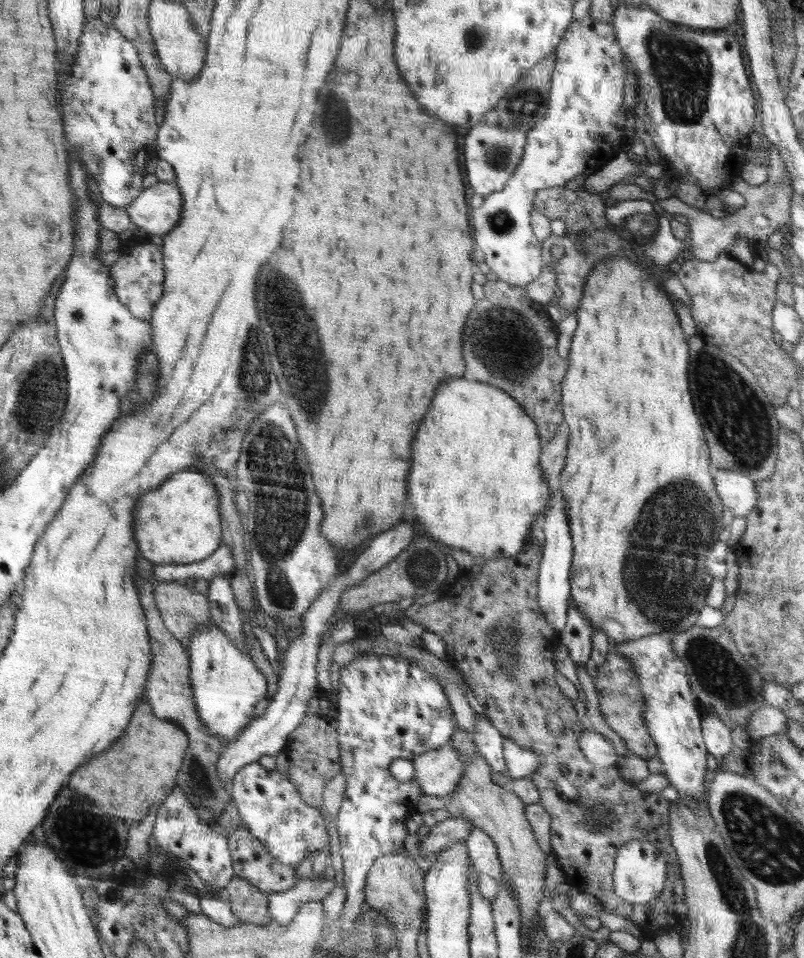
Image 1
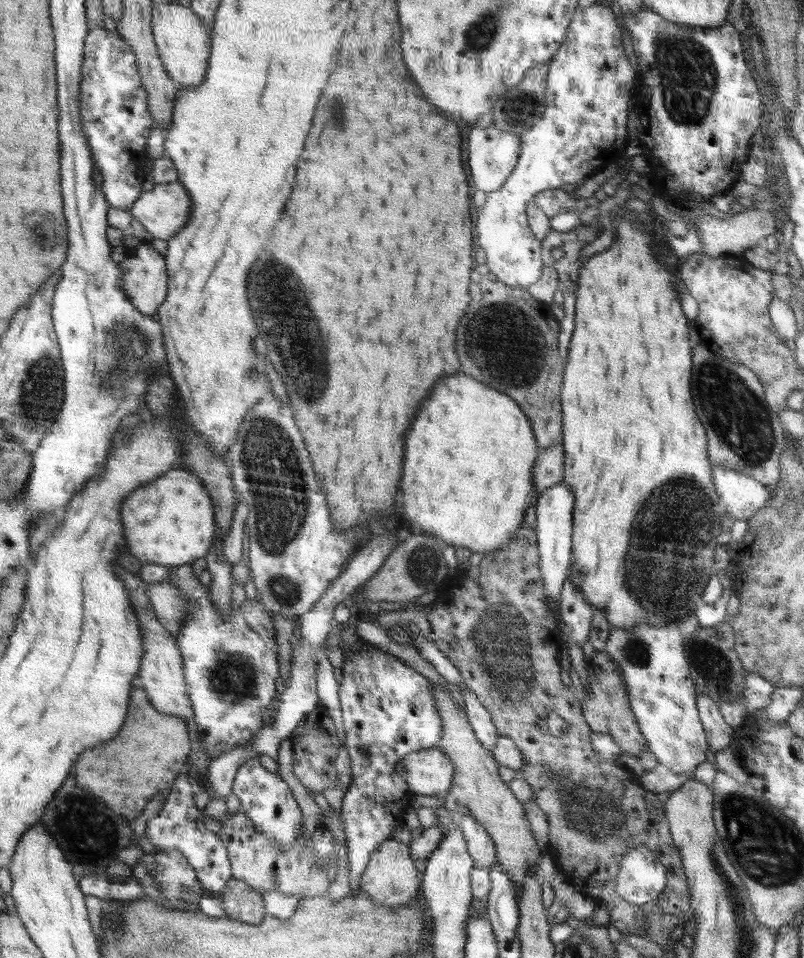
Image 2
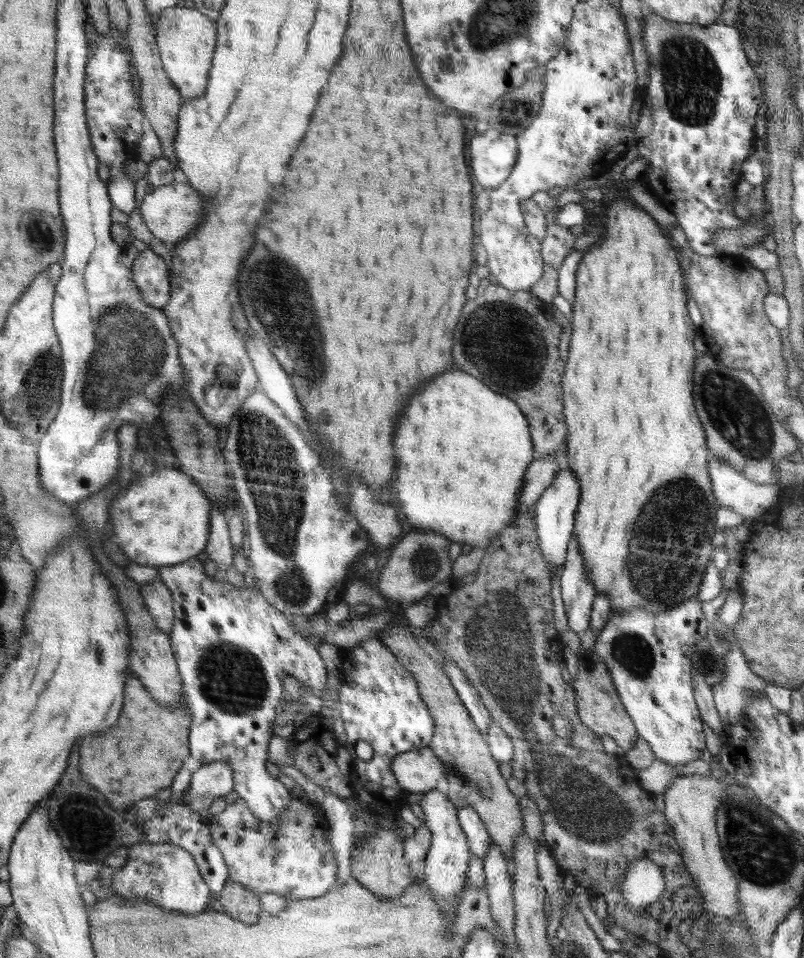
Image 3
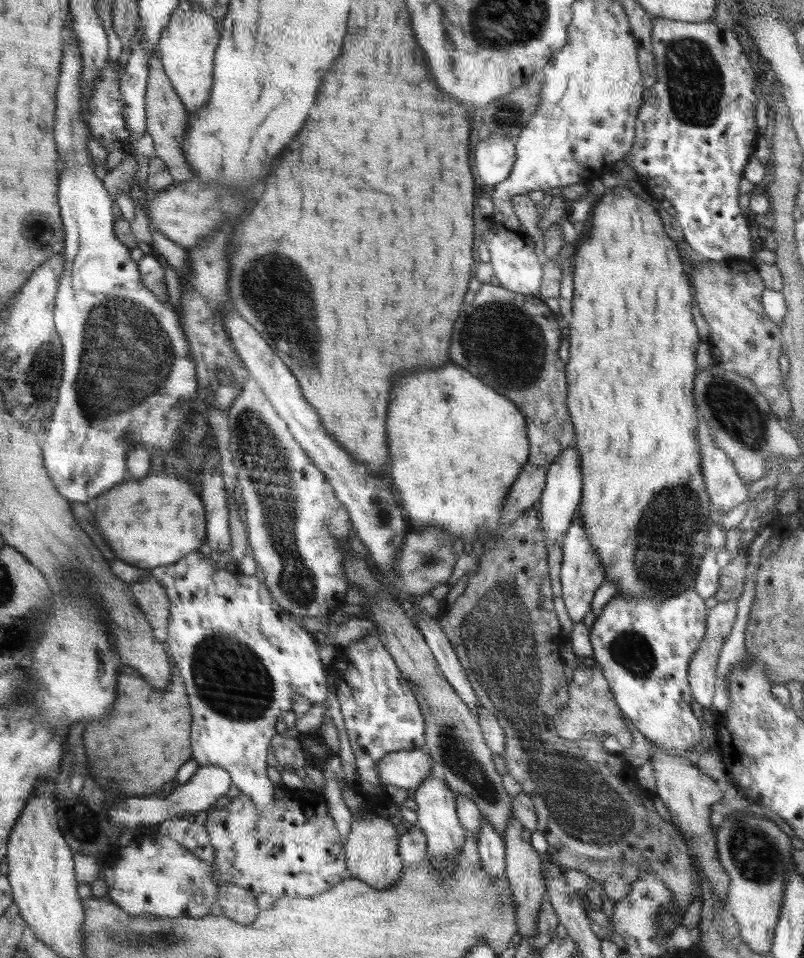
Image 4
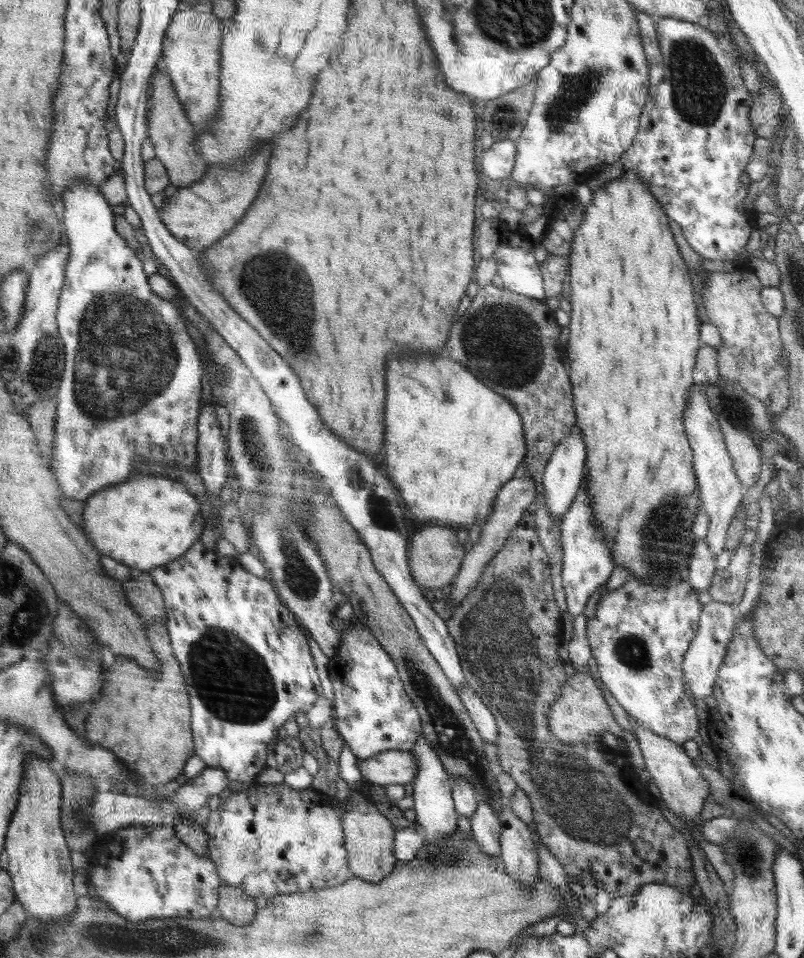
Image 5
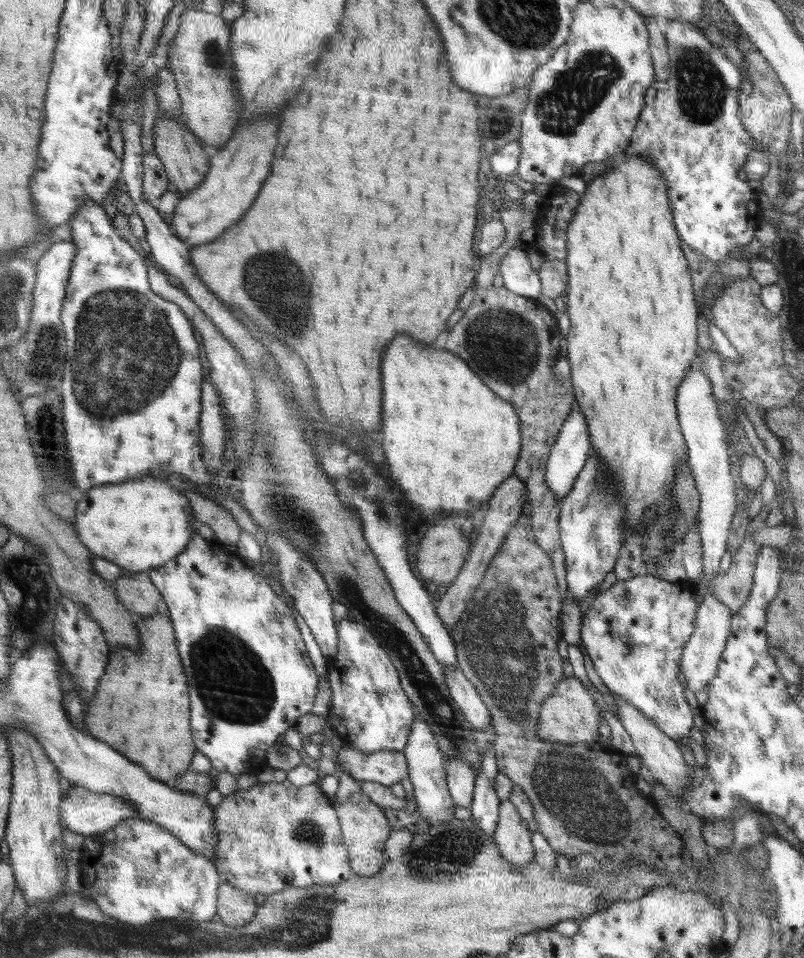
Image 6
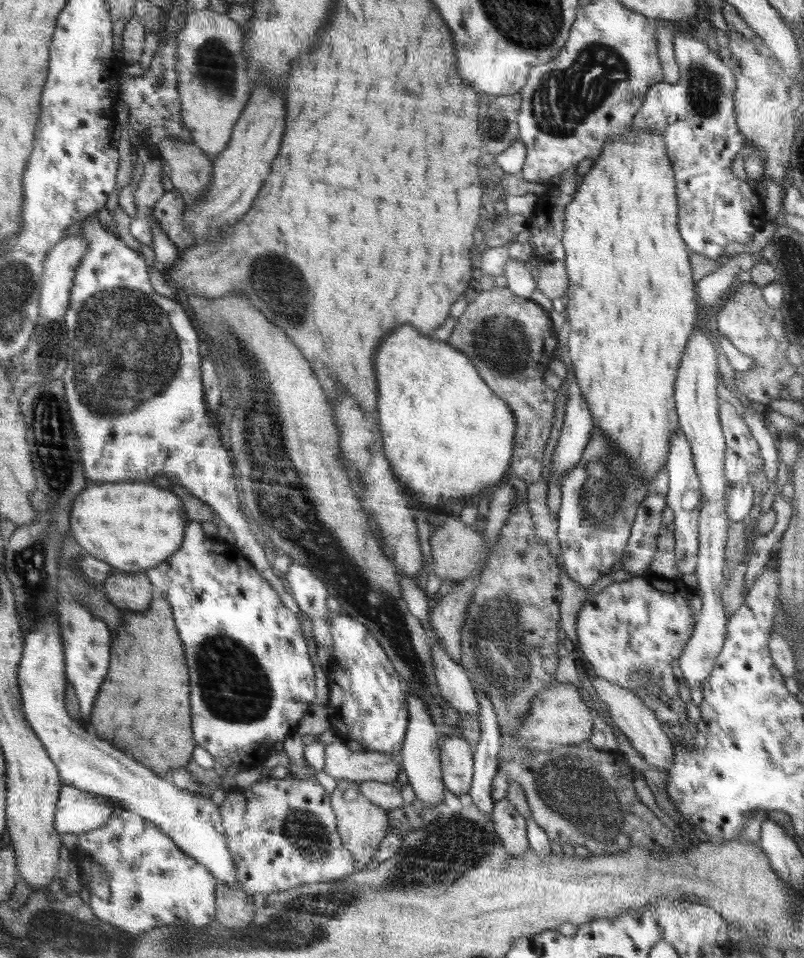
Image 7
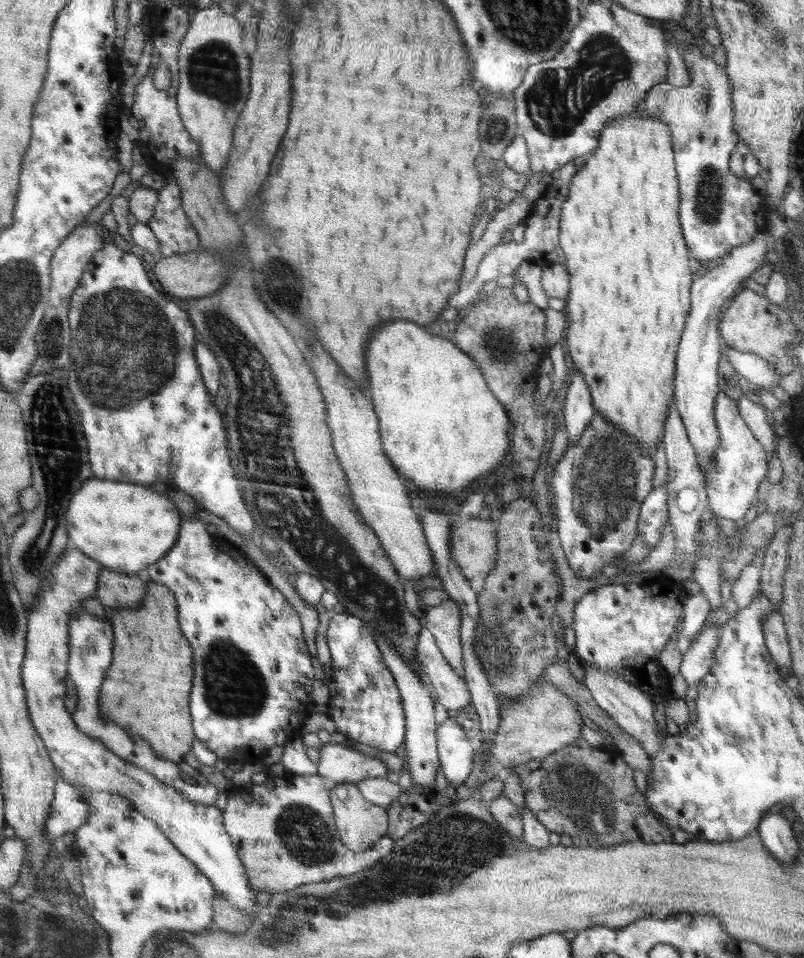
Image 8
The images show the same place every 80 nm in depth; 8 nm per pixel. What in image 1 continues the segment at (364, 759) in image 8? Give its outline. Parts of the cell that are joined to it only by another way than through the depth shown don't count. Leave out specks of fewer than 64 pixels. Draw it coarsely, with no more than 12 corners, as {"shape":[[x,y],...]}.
{"shape":[[443,744],[412,760],[425,796],[445,798],[467,774],[459,749]]}

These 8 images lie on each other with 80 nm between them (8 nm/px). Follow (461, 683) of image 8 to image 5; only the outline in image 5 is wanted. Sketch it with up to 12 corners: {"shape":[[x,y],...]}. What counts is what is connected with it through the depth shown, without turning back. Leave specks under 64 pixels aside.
{"shape":[[467,683],[456,689],[480,736],[495,744],[498,727],[490,709]]}

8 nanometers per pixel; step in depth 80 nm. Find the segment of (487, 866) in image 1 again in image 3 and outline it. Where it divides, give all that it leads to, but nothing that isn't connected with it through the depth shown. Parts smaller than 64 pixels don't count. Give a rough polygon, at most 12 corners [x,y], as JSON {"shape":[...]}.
{"shape":[[474,808],[458,810],[471,854],[485,859],[493,843]]}

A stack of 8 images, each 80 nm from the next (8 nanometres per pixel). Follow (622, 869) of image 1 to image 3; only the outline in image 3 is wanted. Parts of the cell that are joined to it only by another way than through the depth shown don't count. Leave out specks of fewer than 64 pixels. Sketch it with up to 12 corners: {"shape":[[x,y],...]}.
{"shape":[[647,858],[627,869],[621,896],[638,915],[662,897],[665,878]]}

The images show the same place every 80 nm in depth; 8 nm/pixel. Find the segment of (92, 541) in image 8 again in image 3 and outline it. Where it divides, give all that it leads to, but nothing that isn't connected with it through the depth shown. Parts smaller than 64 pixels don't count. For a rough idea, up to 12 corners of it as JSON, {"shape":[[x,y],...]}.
{"shape":[[160,468],[110,506],[131,563],[167,567],[206,550],[211,500]]}

